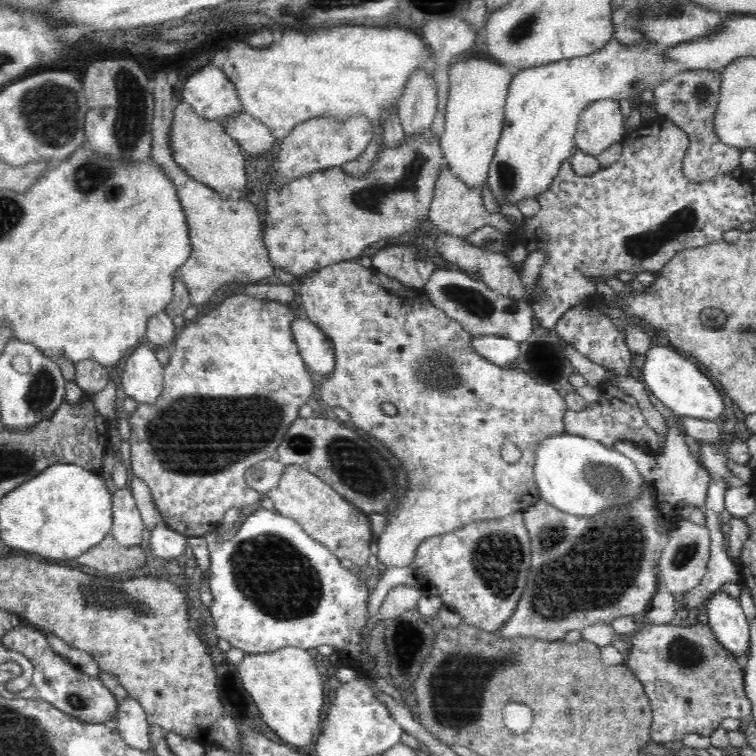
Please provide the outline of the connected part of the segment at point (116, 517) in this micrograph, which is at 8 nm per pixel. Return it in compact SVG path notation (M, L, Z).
M121 488L112 494L112 504L111 535L122 546L138 546L142 542L145 526L130 488Z

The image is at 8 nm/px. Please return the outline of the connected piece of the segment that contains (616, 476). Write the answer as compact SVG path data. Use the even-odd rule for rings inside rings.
M568 432L552 434L551 437L546 437L537 444L533 477L541 500L566 513L575 515L593 515L600 511L611 509L610 506L618 506L618 502L631 503L628 502L628 498L640 498L640 494L634 494L634 490L638 490L641 493L646 489L646 483L644 483L644 479L642 479L630 457L617 452L615 448L614 450L606 448L598 441L582 438Z

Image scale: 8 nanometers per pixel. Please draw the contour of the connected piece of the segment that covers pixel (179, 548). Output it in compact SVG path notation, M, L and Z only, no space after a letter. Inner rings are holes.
M164 521L155 524L151 530L149 546L156 557L171 560L182 559L182 552L187 545L187 537L170 528Z

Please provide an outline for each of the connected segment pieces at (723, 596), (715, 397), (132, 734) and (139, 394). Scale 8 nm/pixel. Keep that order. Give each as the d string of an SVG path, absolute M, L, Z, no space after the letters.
M720 590L704 602L708 622L721 646L744 663L751 652L751 630L748 617L738 599Z
M655 345L646 356L642 369L642 382L660 402L678 416L699 418L699 420L716 422L724 414L724 400L720 390L704 372L684 356L680 356L672 346Z
M127 696L125 701L117 700L119 710L115 715L118 723L118 733L122 741L132 749L150 750L149 729L151 726L147 722L144 709L136 699Z
M144 341L128 358L120 377L119 390L139 404L155 403L163 393L163 366L156 358L155 350Z

